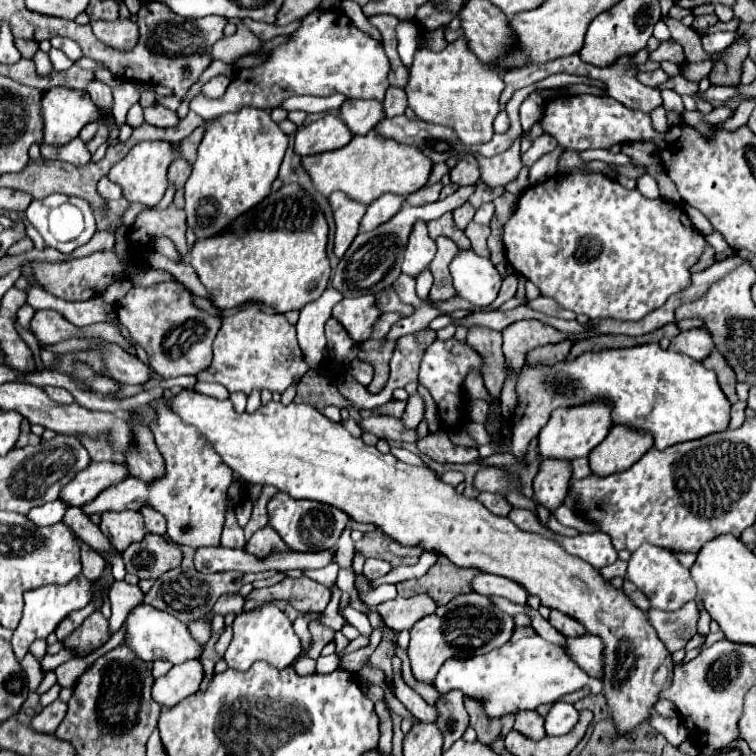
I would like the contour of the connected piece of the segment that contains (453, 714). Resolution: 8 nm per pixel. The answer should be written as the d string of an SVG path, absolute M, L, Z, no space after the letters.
M450 691L448 695L440 697L440 701L436 703L436 709L440 713L440 717L436 719L436 725L444 735L444 749L450 749L450 745L458 741L468 727L464 695L460 691Z

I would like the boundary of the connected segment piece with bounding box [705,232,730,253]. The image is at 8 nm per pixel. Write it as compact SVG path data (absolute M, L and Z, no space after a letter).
M718 232L705 236L705 239L715 250L715 253L722 253L730 248L726 241L724 241L722 235Z

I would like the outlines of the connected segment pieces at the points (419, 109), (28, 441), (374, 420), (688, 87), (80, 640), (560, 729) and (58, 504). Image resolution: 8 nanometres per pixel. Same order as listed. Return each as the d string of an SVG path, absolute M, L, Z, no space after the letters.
M457 39L438 53L416 51L406 95L418 119L448 125L458 133L464 145L478 145L490 141L494 135L492 121L500 113L498 97L502 89L504 81L500 71L494 71L490 65L476 59L476 55L468 51L466 39Z
M24 419L22 421L22 431L20 431L20 439L16 443L16 447L26 447L26 445L38 445L40 443L40 437L36 437L32 431L30 431L30 423Z
M378 415L378 417L370 417L364 419L360 423L360 427L368 433L374 433L380 439L392 439L392 441L408 441L408 443L416 443L418 441L418 431L406 427L400 419L396 417L388 417L388 415Z
M681 74L678 76L671 78L664 84L660 85L658 89L661 91L663 89L672 89L680 96L689 95L693 96L698 93L698 83L694 83L692 81L688 81Z
M96 611L62 643L66 649L72 649L76 657L86 657L88 653L100 649L110 637L112 637L112 631L110 631L108 619L100 611Z
M552 703L548 715L544 717L546 735L566 735L578 721L578 711L570 703Z
M60 499L52 501L52 503L46 503L46 505L40 505L40 507L34 507L26 517L36 523L38 527L44 527L44 525L54 525L54 523L60 523L62 517L64 517L64 511L68 509L66 503L62 503Z

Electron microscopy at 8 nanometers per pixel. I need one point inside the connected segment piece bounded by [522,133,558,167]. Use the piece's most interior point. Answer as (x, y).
(545, 144)

